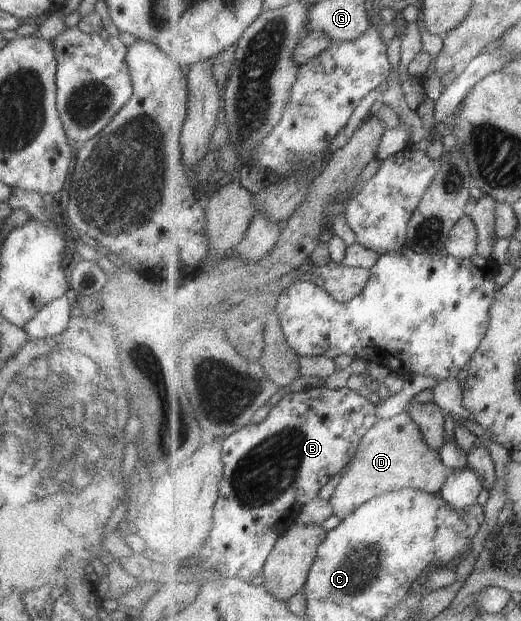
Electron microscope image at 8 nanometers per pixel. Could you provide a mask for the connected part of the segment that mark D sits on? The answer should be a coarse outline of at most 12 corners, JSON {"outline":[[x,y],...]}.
{"outline":[[407,411],[381,419],[330,497],[344,521],[376,496],[442,492],[449,469]]}

